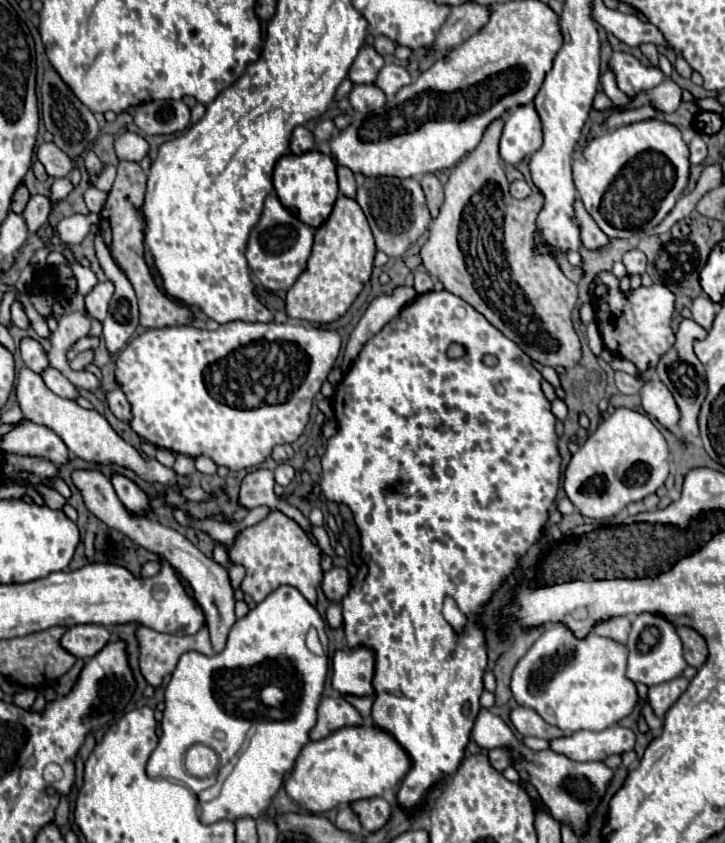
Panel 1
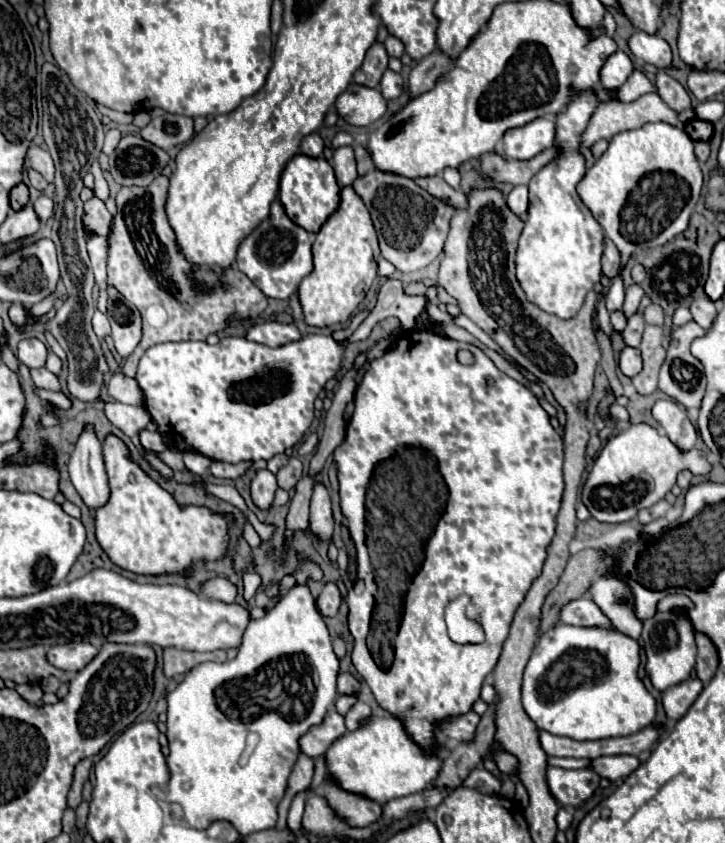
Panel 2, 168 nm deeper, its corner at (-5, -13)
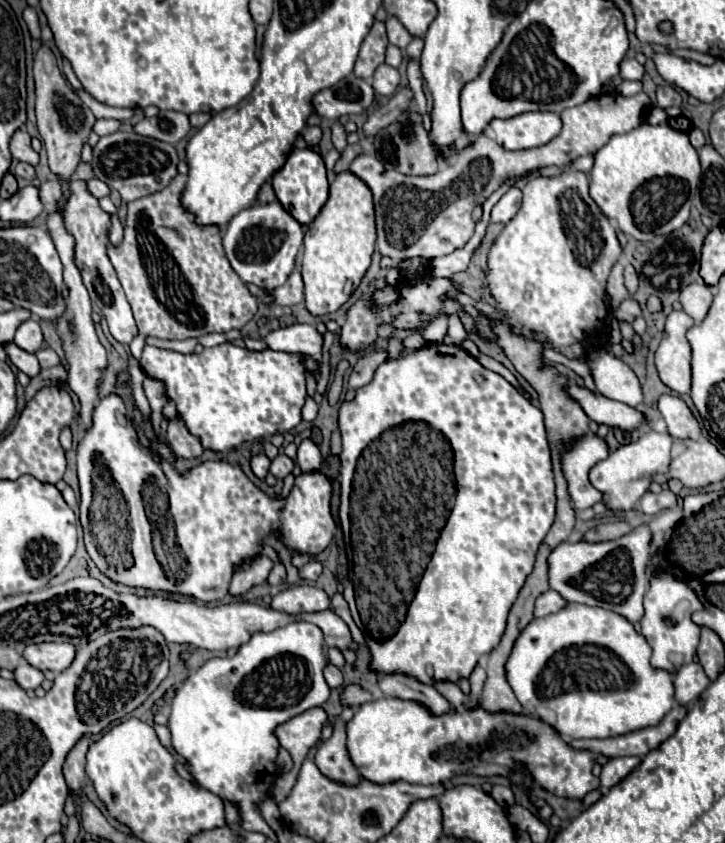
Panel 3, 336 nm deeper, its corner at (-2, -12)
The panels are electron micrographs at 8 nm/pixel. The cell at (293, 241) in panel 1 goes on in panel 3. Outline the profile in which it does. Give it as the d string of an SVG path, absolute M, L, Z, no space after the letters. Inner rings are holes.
M278 201L242 209L222 229L224 253L236 275L246 283L266 289L276 289L286 283L294 269L296 255L302 249L302 237L302 225Z

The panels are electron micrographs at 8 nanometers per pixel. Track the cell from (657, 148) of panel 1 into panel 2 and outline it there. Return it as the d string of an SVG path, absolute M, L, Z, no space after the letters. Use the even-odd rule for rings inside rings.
M655 122L611 138L603 156L585 172L577 194L615 242L623 258L641 248L669 242L687 228L703 186L703 174L693 152L693 140L679 128Z

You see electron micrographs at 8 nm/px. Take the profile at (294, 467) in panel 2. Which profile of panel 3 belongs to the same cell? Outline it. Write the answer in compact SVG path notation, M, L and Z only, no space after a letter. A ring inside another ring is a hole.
M280 453L280 455L276 455L276 457L272 459L270 473L272 473L276 479L284 479L288 473L292 473L292 467L294 467L292 459L286 457L284 453Z

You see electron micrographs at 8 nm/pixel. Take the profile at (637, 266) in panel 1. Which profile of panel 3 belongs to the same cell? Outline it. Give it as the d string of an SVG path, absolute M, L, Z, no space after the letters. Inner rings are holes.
M632 265L624 267L624 279L626 279L626 289L630 291L630 295L634 295L636 289L638 289L638 275L636 275Z

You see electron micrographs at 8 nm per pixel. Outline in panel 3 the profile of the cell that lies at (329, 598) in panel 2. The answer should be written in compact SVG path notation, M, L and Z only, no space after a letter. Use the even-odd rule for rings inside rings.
M296 585L290 589L282 589L272 597L272 609L286 611L286 613L312 613L312 611L322 611L330 607L328 595L314 587L314 585Z

